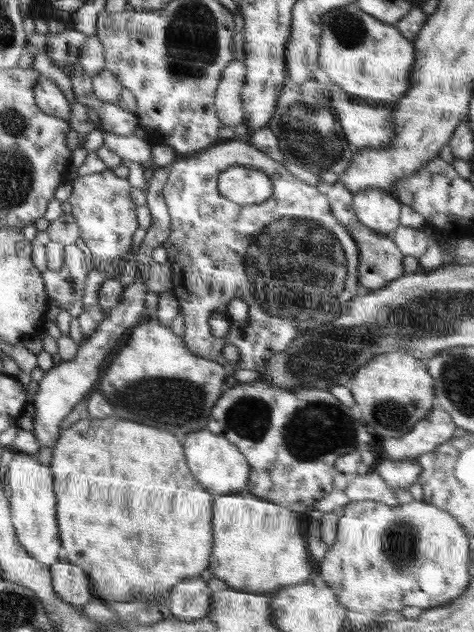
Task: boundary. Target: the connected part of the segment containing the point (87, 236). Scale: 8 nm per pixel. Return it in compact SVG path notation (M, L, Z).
M112 170L78 176L71 182L73 191L68 198L72 215L77 221L79 236L93 256L92 268L103 270L111 279L123 273L119 260L129 253L135 231L138 229L137 205L131 199L131 185L126 178L115 176Z

